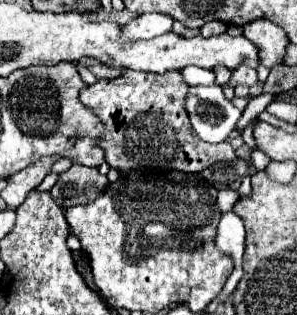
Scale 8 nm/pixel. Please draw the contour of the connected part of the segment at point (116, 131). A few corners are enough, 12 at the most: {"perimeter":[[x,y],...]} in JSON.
{"perimeter":[[125,69],[81,91],[119,173],[199,173],[233,147],[197,139],[179,71]]}

